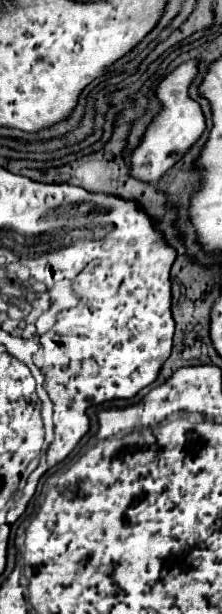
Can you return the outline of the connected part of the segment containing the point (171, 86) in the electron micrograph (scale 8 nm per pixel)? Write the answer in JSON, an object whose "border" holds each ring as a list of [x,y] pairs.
{"border":[[[187,61],[183,65],[179,65],[177,69],[173,69],[155,89],[155,97],[161,103],[159,113],[153,117],[151,125],[147,127],[147,131],[141,137],[139,147],[133,149],[131,157],[129,157],[129,173],[139,179],[139,181],[157,181],[167,169],[171,169],[175,165],[175,161],[179,161],[183,157],[183,153],[199,139],[199,135],[205,131],[205,117],[199,109],[199,105],[189,99],[187,89],[193,81],[193,77],[197,75],[197,61]]]}

